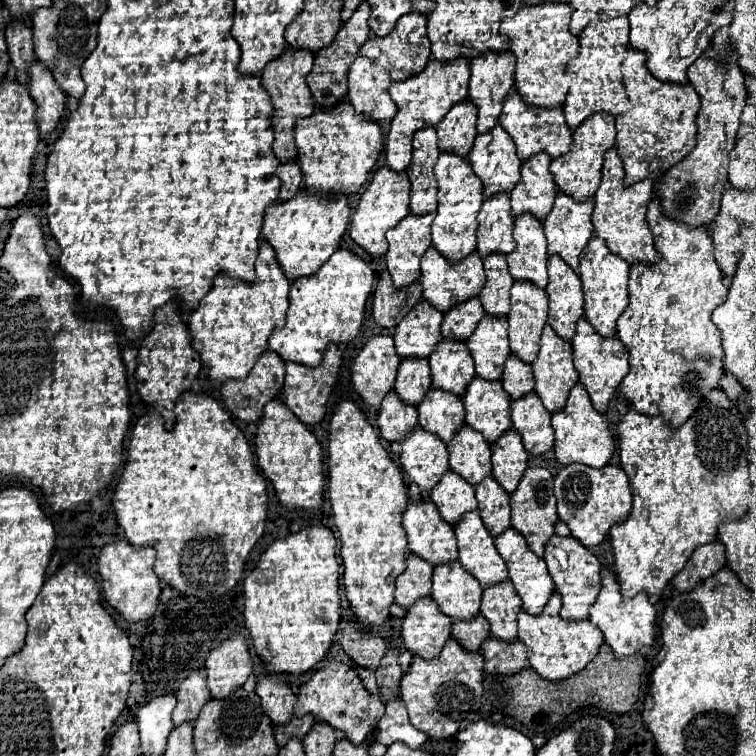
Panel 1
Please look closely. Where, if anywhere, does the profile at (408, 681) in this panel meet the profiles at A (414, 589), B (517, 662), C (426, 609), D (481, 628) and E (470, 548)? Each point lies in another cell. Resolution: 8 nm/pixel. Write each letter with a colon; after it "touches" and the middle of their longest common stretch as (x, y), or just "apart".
A: apart
B: touches (482, 662)
C: touches (433, 657)
D: touches (463, 647)
E: apart

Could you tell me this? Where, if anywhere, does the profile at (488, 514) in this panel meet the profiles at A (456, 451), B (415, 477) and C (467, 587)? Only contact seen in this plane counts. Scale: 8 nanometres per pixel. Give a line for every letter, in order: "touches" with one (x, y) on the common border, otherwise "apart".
A: touches (483, 479)
B: apart
C: apart

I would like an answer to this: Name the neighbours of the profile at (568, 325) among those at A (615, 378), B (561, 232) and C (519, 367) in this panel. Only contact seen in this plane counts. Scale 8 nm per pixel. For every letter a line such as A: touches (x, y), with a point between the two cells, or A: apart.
A: touches (575, 328)
B: touches (565, 263)
C: apart

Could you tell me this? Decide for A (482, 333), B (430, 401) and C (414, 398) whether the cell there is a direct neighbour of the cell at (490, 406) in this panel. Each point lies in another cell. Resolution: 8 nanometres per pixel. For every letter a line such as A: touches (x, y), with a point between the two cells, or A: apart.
A: touches (486, 379)
B: touches (464, 409)
C: apart

